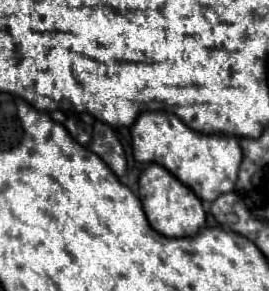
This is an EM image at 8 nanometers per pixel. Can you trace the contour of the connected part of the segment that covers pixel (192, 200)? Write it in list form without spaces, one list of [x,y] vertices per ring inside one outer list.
[[[153,163],[141,173],[139,197],[143,203],[143,211],[147,215],[147,221],[157,233],[161,233],[165,237],[193,237],[205,225],[205,211],[203,211],[201,199],[197,199],[197,195],[191,189],[189,191],[187,189],[189,189],[187,185],[177,181],[177,177],[173,177],[161,165]]]

